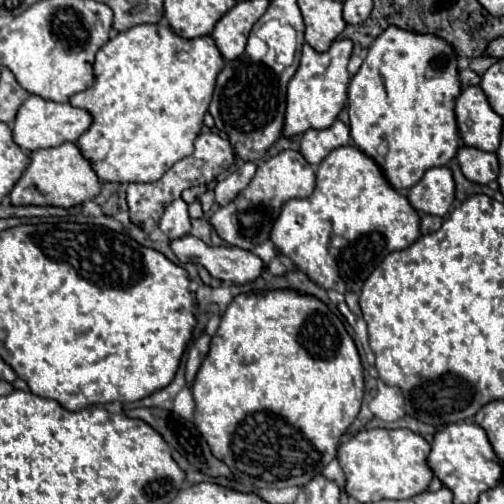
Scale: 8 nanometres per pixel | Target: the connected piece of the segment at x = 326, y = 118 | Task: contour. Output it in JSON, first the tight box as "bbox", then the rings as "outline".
{"bbox":[283,38,353,138],"outline":[[[347,38],[335,40],[331,48],[323,54],[317,54],[309,44],[303,44],[299,68],[287,84],[287,110],[285,110],[283,138],[293,138],[297,134],[303,134],[305,130],[325,130],[335,122],[347,98],[347,84],[349,84],[347,62],[351,50],[353,50],[353,42]]]}

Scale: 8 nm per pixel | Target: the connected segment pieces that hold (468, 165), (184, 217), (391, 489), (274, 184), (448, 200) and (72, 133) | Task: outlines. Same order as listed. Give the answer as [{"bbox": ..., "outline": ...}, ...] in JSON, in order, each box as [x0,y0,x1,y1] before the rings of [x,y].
[{"bbox":[457,146,499,184],"outline":[[[463,146],[457,152],[457,162],[463,176],[477,184],[489,184],[499,174],[497,156],[493,152],[483,152],[477,148]]]},{"bbox":[159,200,191,240],"outline":[[[173,200],[161,220],[159,220],[159,230],[169,238],[169,240],[175,240],[175,238],[181,238],[185,234],[189,234],[191,230],[191,220],[189,220],[189,214],[187,214],[187,202],[185,200]]]},{"bbox":[337,428,433,502],"outline":[[[405,428],[361,430],[337,450],[337,460],[345,474],[345,492],[357,502],[377,502],[385,498],[403,500],[421,494],[433,478],[425,462],[429,450],[429,442]]]},{"bbox":[209,150,315,250],"outline":[[[283,150],[277,156],[261,162],[249,186],[229,206],[219,208],[209,218],[209,224],[227,244],[251,250],[253,246],[269,240],[271,226],[279,216],[281,206],[291,198],[309,198],[313,188],[315,188],[315,172],[311,164],[307,164],[307,160],[299,152]]]},{"bbox":[407,168,455,216],"outline":[[[431,168],[407,190],[409,204],[419,214],[445,216],[455,200],[455,182],[449,168]]]},{"bbox":[13,96,91,150],"outline":[[[29,96],[13,122],[13,140],[17,146],[21,146],[23,150],[39,150],[39,148],[53,148],[59,146],[63,142],[75,142],[87,128],[91,126],[91,116],[89,112],[75,108],[71,104],[57,104],[57,102],[49,102],[43,100],[39,96]]]}]

